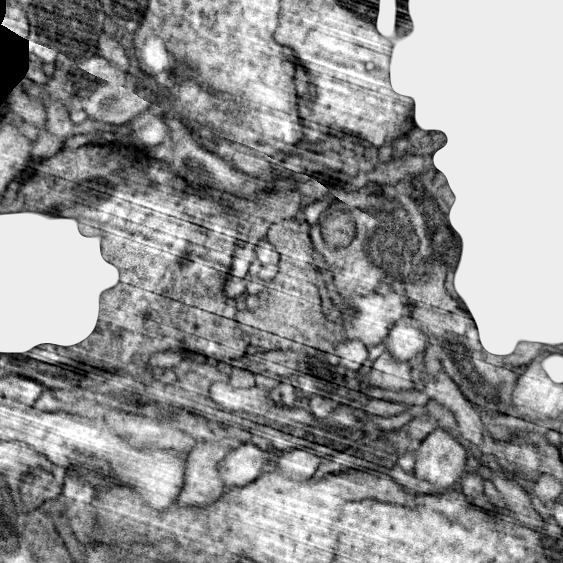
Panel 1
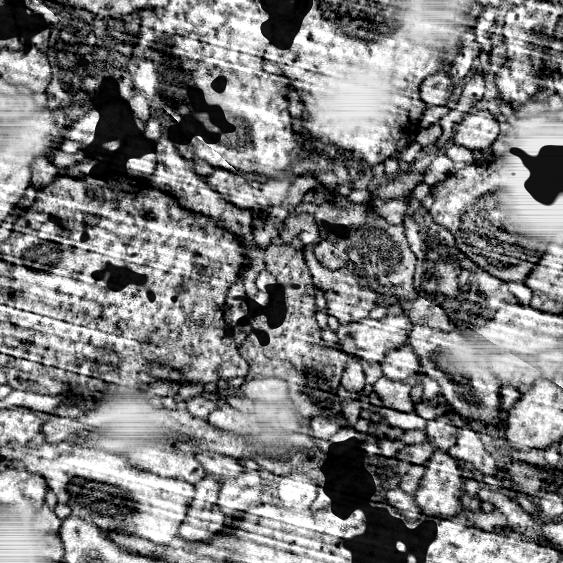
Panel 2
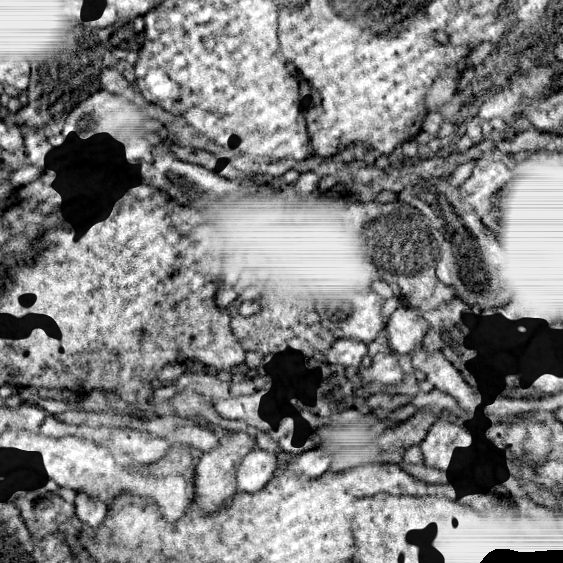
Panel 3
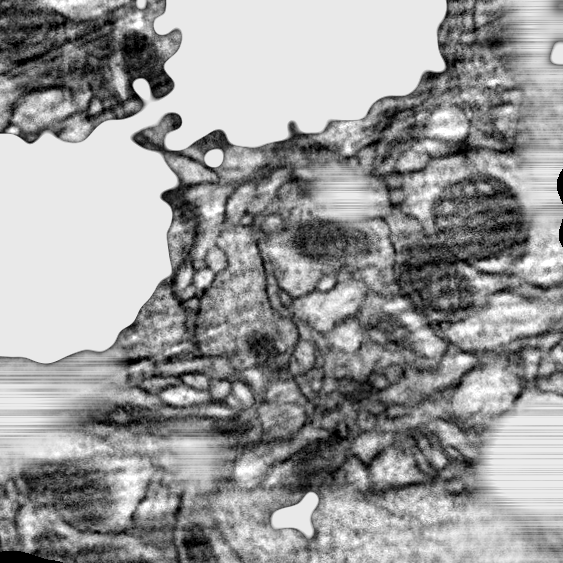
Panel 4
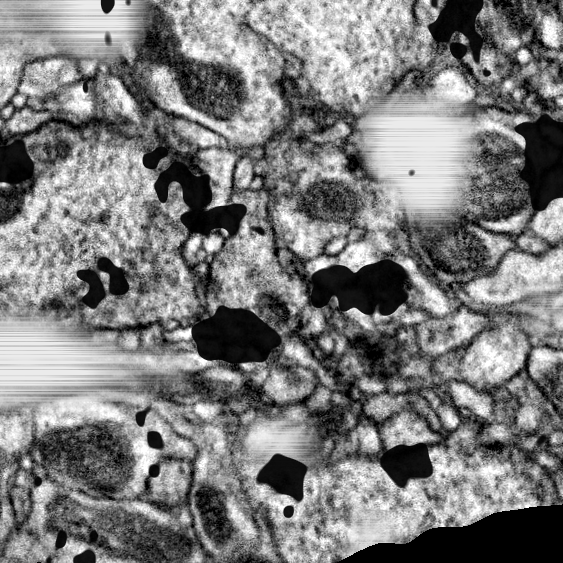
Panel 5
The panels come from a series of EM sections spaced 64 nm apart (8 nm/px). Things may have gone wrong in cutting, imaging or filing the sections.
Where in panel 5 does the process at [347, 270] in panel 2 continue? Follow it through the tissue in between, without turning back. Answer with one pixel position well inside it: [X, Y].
[332, 196]

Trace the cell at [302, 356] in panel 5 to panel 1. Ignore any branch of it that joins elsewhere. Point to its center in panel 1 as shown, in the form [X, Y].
[316, 404]

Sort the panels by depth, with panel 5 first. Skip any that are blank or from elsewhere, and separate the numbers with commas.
5, 4, 2, 1, 3

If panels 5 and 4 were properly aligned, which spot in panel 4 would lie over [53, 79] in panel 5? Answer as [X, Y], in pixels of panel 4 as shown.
[46, 111]

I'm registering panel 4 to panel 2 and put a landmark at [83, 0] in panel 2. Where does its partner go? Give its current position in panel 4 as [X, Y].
[52, 4]

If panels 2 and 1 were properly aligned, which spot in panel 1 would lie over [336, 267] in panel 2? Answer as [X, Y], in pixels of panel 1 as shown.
[340, 242]

